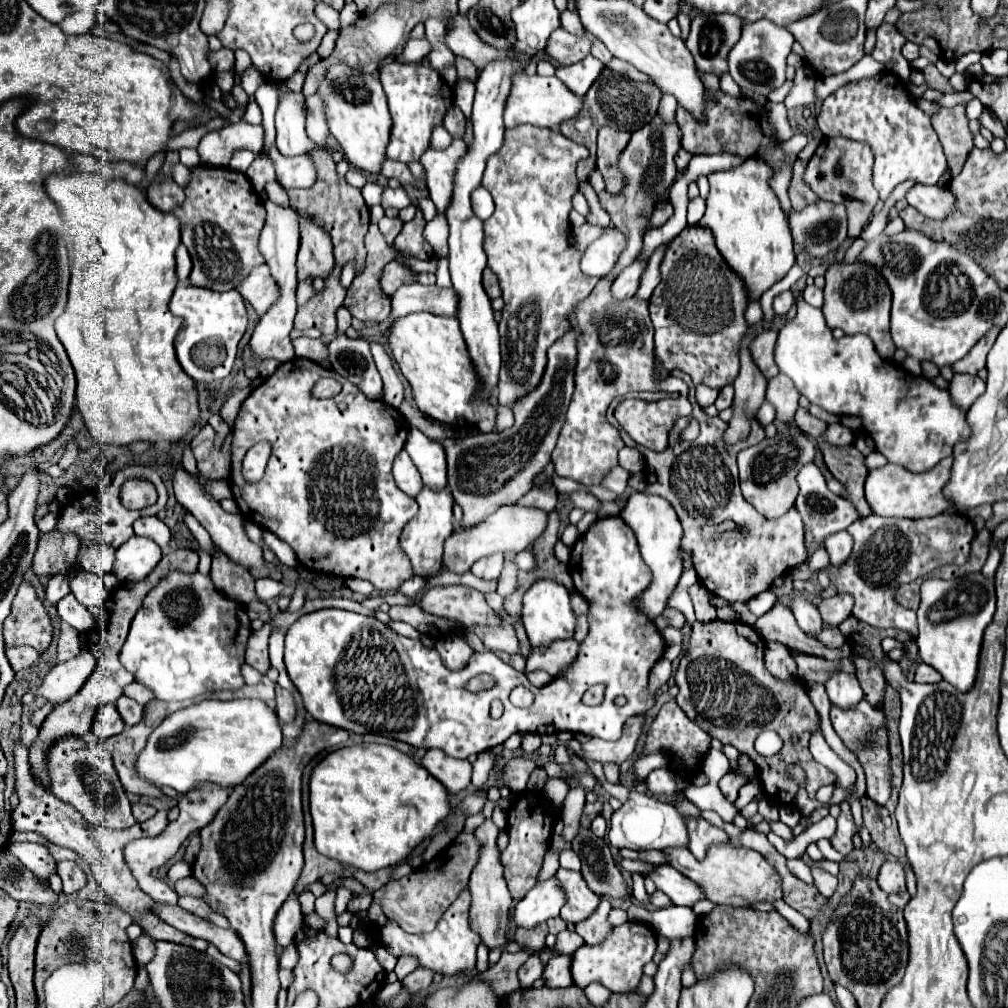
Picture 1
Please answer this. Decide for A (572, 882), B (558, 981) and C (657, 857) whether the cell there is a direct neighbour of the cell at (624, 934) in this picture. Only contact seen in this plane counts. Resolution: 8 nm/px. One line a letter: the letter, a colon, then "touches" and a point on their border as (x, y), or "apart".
A: apart
B: touches (570, 971)
C: apart

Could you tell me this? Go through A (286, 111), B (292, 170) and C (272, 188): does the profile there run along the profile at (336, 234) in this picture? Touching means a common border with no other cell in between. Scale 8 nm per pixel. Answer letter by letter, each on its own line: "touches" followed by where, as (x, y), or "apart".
A: touches (318, 149)
B: touches (315, 178)
C: touches (287, 197)

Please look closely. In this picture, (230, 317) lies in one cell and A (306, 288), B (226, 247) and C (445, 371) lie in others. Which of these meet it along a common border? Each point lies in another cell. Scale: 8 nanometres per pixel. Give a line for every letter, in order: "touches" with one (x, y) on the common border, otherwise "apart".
A: apart
B: touches (209, 288)
C: apart

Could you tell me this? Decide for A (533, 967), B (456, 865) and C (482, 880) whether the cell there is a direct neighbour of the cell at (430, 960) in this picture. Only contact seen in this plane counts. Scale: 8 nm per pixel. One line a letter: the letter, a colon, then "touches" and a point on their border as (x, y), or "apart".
A: apart
B: touches (437, 922)
C: touches (468, 917)

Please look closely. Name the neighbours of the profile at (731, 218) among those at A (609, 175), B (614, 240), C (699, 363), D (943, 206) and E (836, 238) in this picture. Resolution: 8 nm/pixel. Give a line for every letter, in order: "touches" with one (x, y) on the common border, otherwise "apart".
A: apart
B: apart
C: touches (725, 260)
D: apart
E: touches (789, 228)

